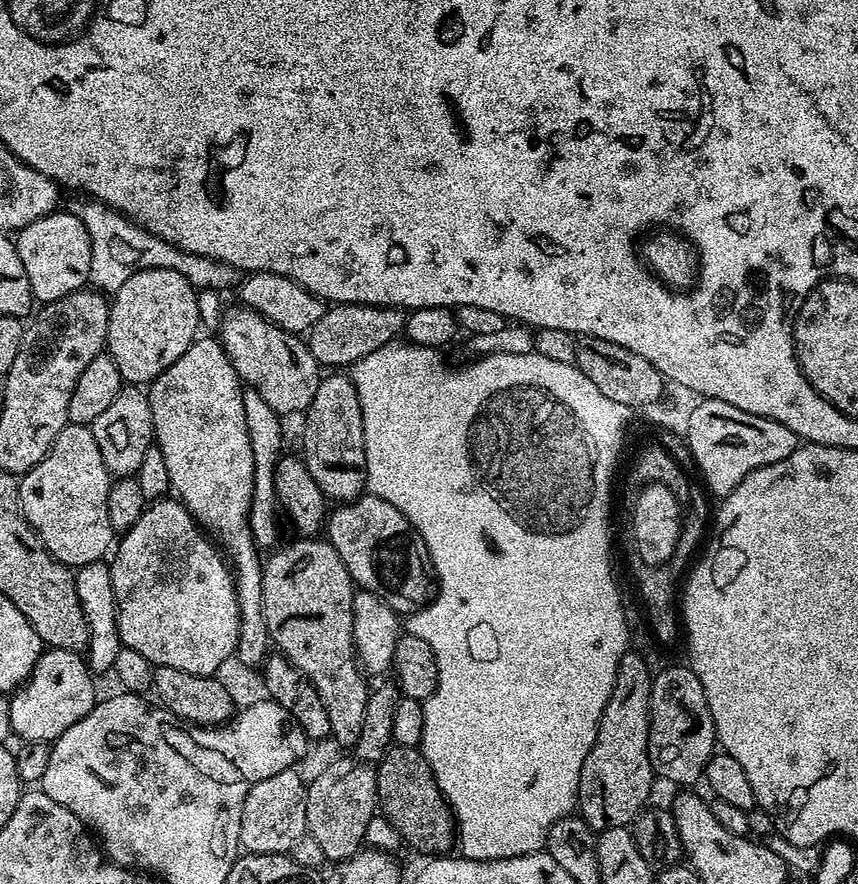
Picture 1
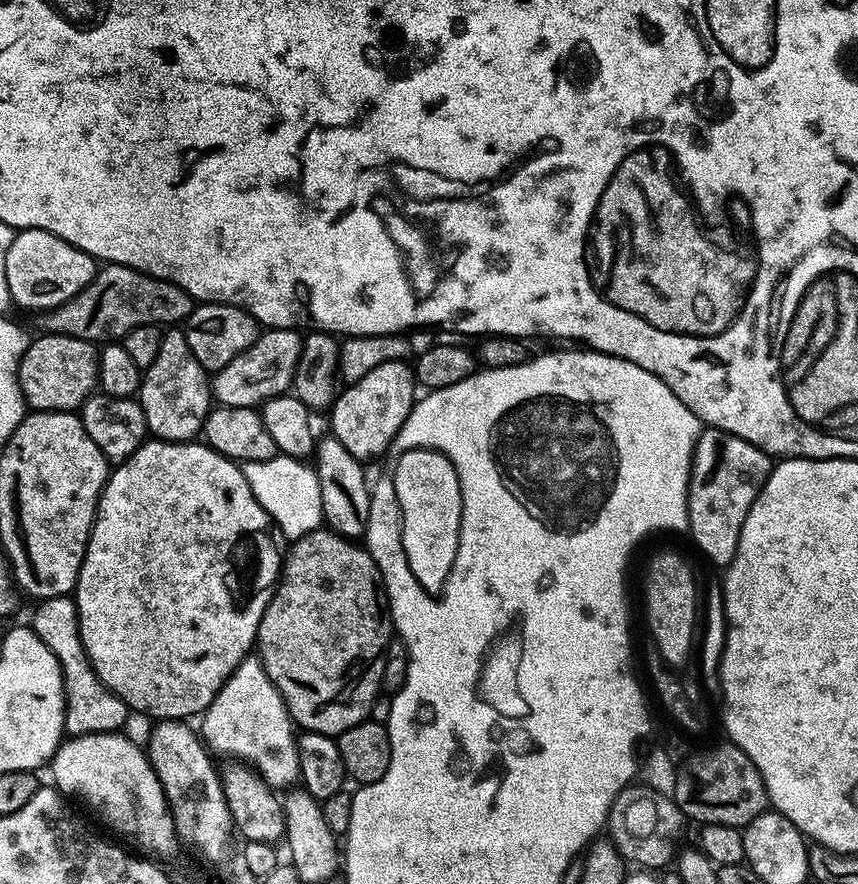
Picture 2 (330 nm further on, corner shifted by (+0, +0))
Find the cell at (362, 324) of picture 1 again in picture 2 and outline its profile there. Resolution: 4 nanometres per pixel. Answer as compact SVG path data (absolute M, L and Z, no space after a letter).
M269 328L261 331L245 352L211 377L210 387L217 405L226 408L256 408L265 400L283 396L293 387L295 368L302 354L304 341L294 328Z

